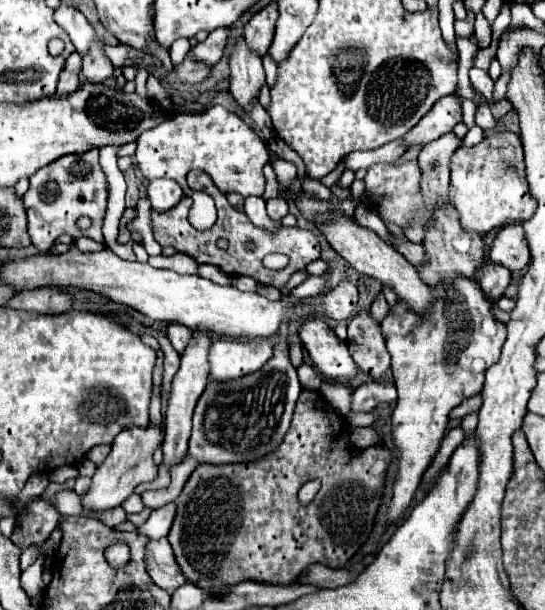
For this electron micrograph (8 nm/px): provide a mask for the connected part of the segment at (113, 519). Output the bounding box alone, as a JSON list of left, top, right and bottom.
[100,507,126,527]

